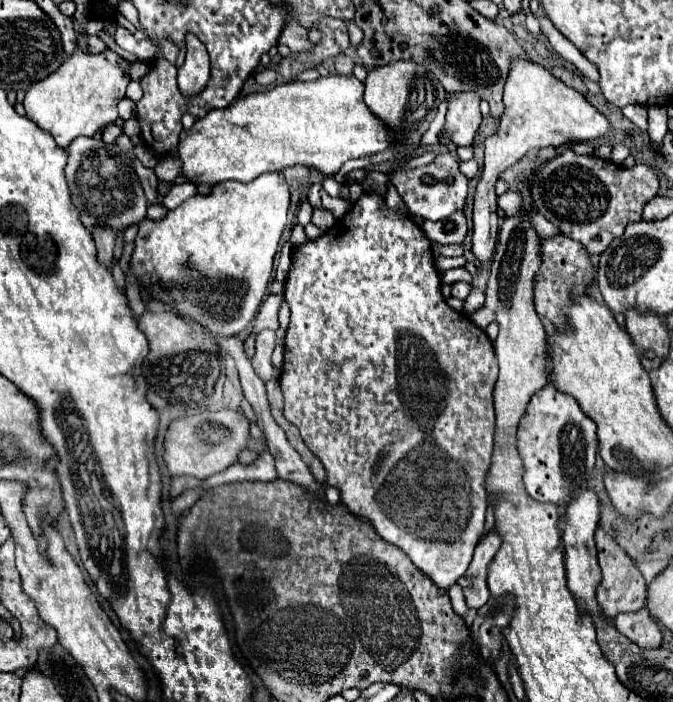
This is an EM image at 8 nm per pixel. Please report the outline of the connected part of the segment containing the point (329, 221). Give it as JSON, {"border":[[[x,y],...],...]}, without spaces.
{"border":[[[316,209],[316,211],[314,211],[314,215],[312,215],[312,223],[314,223],[314,225],[318,225],[320,229],[328,231],[328,229],[330,229],[330,227],[336,223],[336,219],[332,217],[332,213],[330,213],[330,211]]]}

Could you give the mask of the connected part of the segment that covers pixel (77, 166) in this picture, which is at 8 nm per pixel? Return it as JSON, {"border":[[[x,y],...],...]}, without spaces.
{"border":[[[90,137],[74,139],[68,147],[66,179],[72,203],[80,211],[80,221],[88,231],[106,225],[108,229],[114,229],[114,233],[122,233],[130,225],[138,225],[146,219],[148,201],[142,183],[134,171],[132,159],[116,143],[108,145]]]}

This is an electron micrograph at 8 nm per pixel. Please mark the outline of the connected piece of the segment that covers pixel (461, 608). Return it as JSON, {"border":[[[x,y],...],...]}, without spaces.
{"border":[[[455,583],[450,589],[448,589],[448,594],[454,611],[462,618],[465,618],[468,607],[465,602],[462,588]]]}

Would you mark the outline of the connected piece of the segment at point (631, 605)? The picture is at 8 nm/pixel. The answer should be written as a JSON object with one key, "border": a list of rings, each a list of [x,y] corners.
{"border":[[[598,525],[596,529],[596,549],[598,549],[598,563],[602,569],[602,583],[598,587],[598,603],[602,607],[602,615],[614,619],[618,613],[626,611],[638,611],[646,605],[646,581],[642,573],[638,571],[634,559],[628,557],[628,553],[618,545],[616,537]]]}

